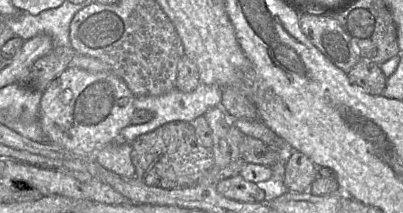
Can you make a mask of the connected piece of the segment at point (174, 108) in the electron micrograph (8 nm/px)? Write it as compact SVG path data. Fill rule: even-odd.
M200 83L194 91L182 92L177 88L159 96L139 96L135 97L134 109L145 109L153 112L154 117L143 124L133 125L129 124L121 130L121 134L125 141L132 143L138 136L153 131L163 124L172 121L186 121L192 122L194 119L203 116L206 111L213 107L222 107L221 104L221 88L217 85L208 85Z

